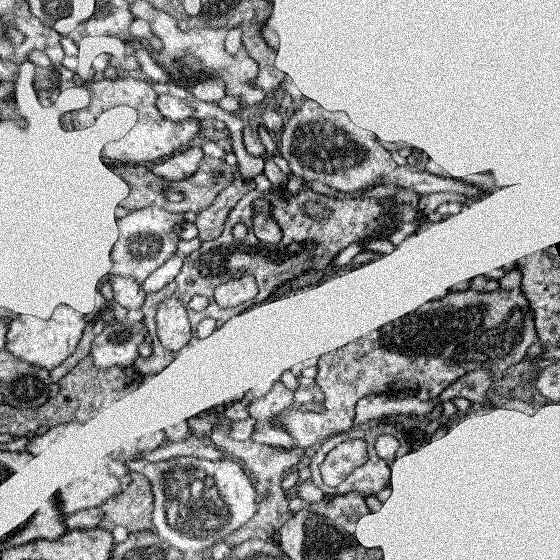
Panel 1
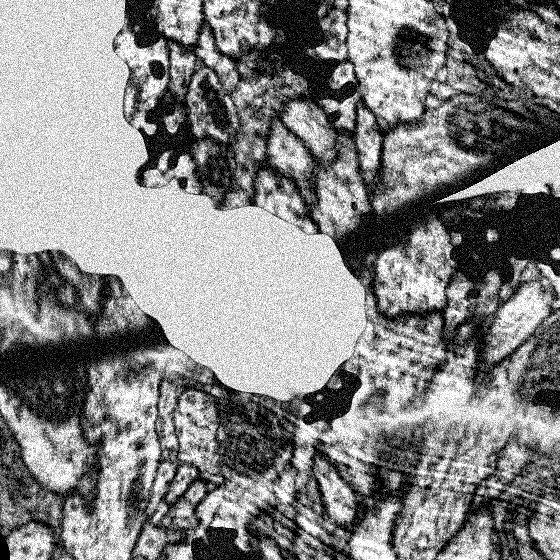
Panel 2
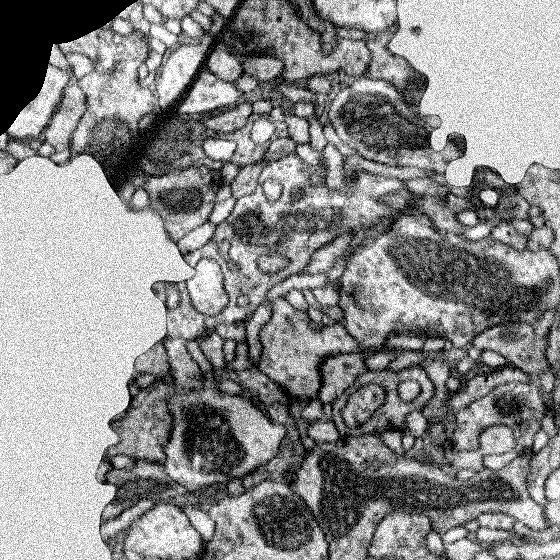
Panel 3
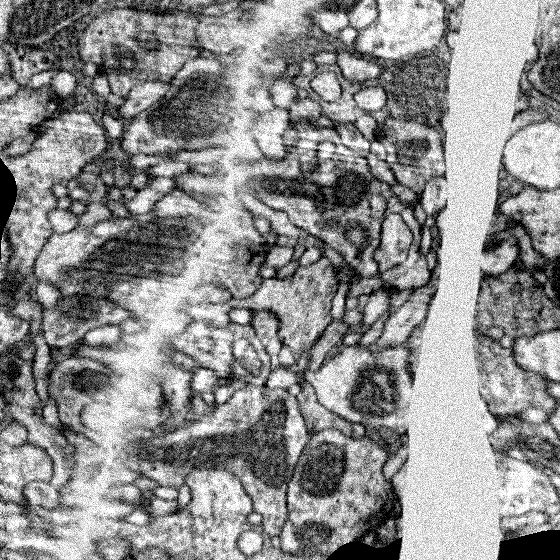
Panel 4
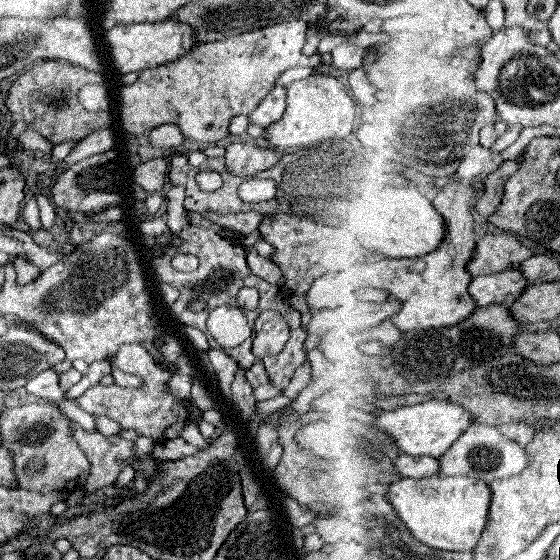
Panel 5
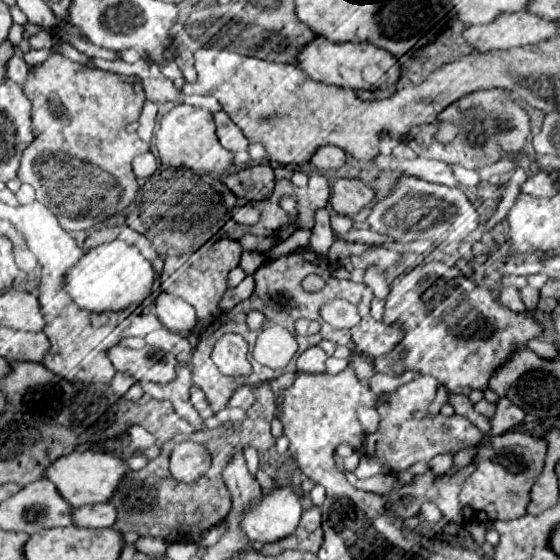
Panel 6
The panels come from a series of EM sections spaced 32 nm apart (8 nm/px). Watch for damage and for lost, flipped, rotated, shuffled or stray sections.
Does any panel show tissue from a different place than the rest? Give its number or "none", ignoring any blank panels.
2

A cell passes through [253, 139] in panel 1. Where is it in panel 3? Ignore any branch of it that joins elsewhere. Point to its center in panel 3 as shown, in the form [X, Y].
[303, 111]

